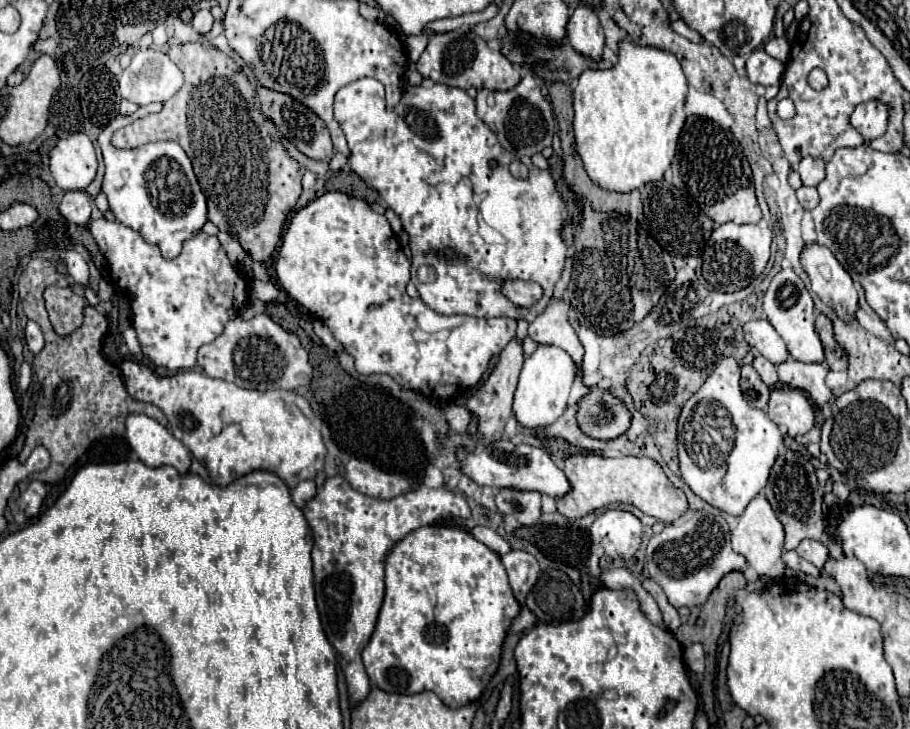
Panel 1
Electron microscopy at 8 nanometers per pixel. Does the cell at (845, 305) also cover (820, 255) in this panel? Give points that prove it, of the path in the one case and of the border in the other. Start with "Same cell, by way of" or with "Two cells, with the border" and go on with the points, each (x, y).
Same cell, by way of (835, 268)

